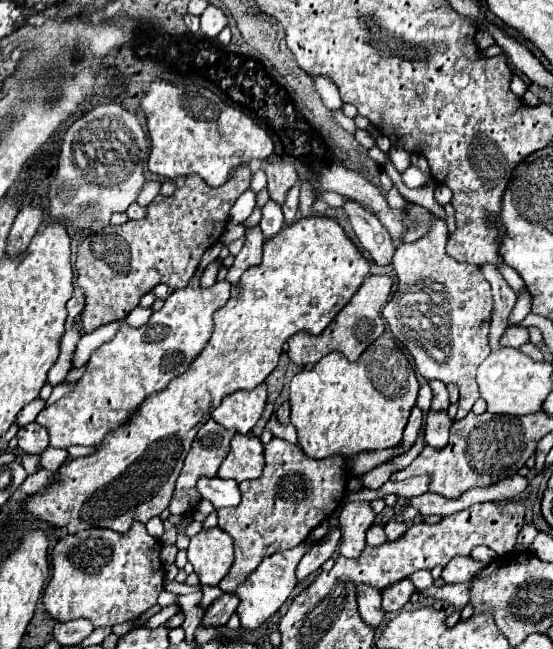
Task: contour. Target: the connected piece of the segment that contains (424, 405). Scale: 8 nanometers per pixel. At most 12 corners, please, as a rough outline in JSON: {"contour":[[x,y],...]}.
{"contour":[[431,387],[419,389],[417,407],[429,411],[431,405]]}

